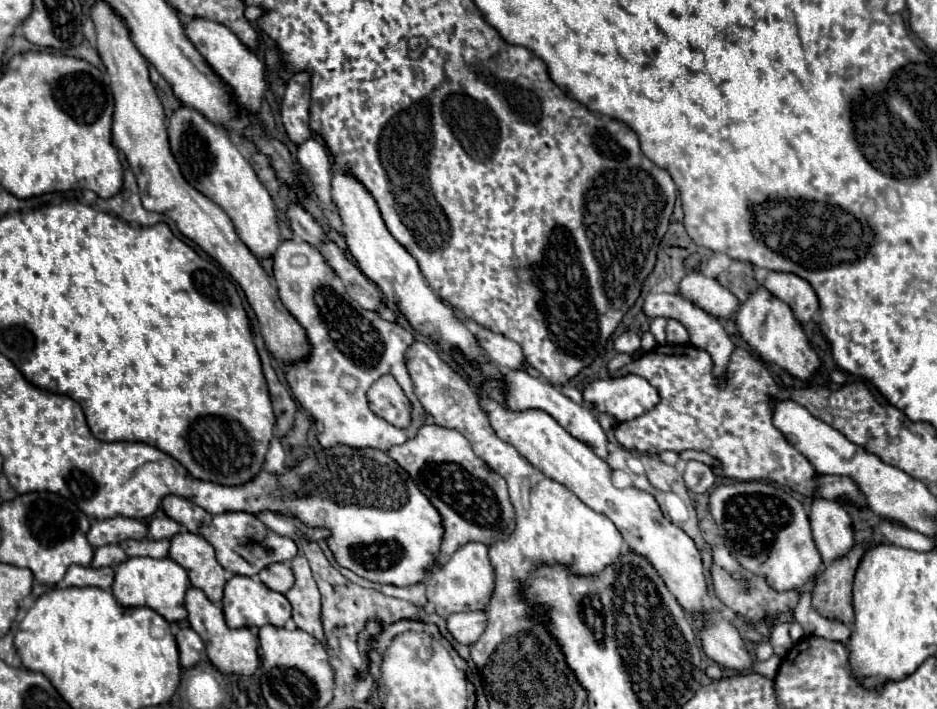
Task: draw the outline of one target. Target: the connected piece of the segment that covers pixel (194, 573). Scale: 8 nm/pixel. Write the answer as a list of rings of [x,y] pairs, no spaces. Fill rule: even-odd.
[[[181,531],[171,539],[169,557],[187,569],[193,587],[203,589],[215,605],[221,605],[225,587],[225,569],[215,559],[215,549],[197,533]]]

